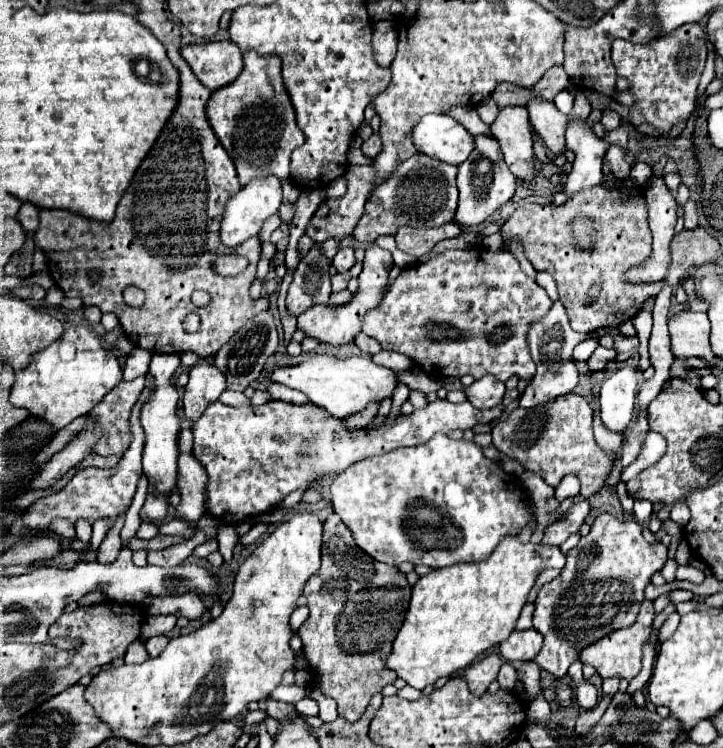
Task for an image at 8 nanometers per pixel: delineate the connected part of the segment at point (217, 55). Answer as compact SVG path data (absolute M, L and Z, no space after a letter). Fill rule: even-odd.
M229 40L191 44L181 50L181 56L191 66L197 80L211 92L231 84L243 70L243 54Z

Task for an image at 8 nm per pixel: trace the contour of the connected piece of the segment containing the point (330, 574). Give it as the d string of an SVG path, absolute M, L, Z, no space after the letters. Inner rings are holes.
M329 514L323 522L323 564L315 576L309 578L305 584L303 594L309 598L309 618L307 622L297 630L297 634L303 640L303 654L309 660L313 668L313 686L321 686L321 690L331 696L339 706L339 716L343 716L349 722L359 720L359 716L365 712L369 700L373 694L381 692L387 684L393 684L397 674L393 670L385 668L385 660L391 652L391 644L403 624L409 598L411 598L411 586L399 568L391 568L383 562L373 560L367 556L359 546L355 544L349 528L341 522L337 514Z

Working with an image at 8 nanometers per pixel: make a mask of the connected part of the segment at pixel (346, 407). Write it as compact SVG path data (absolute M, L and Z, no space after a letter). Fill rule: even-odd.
M315 354L299 366L275 368L271 372L271 380L307 394L315 406L325 408L335 418L349 418L353 414L363 412L371 402L379 404L385 398L393 398L393 390L399 386L397 374L389 368L377 366L369 356L337 358Z

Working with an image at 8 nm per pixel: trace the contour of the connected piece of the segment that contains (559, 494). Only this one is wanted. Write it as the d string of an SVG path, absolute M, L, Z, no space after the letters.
M567 474L557 486L555 486L555 498L559 502L563 502L565 498L575 498L579 494L579 488L581 488L581 482L577 476L573 474Z

